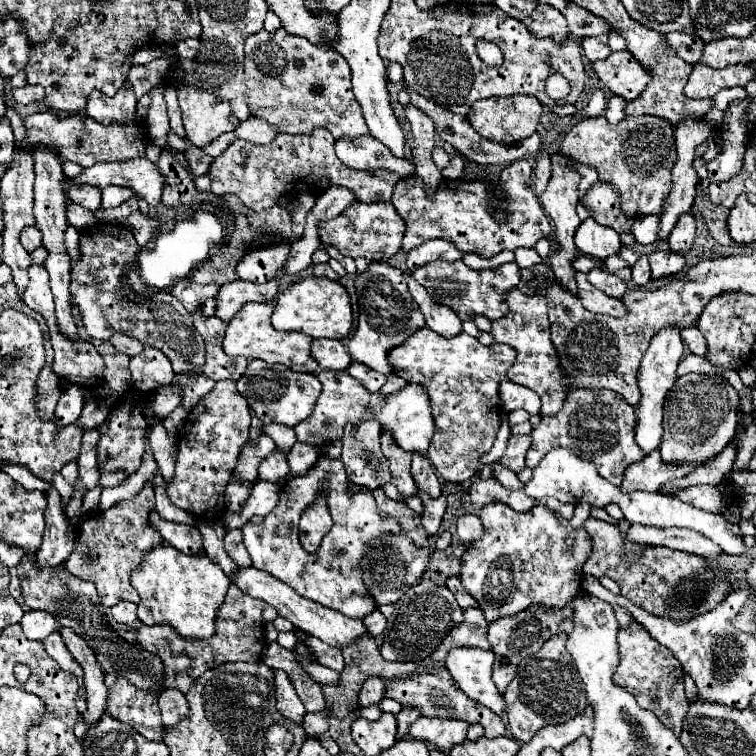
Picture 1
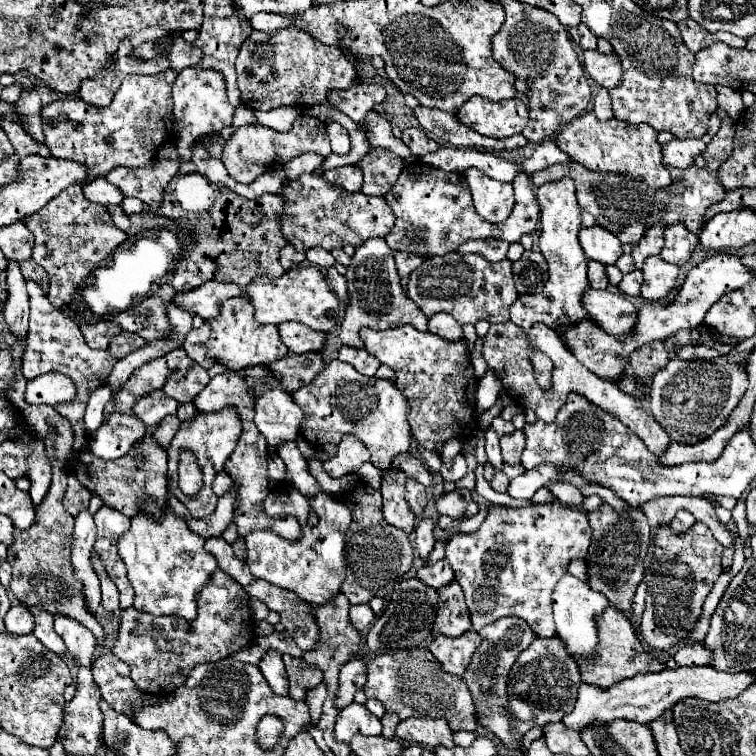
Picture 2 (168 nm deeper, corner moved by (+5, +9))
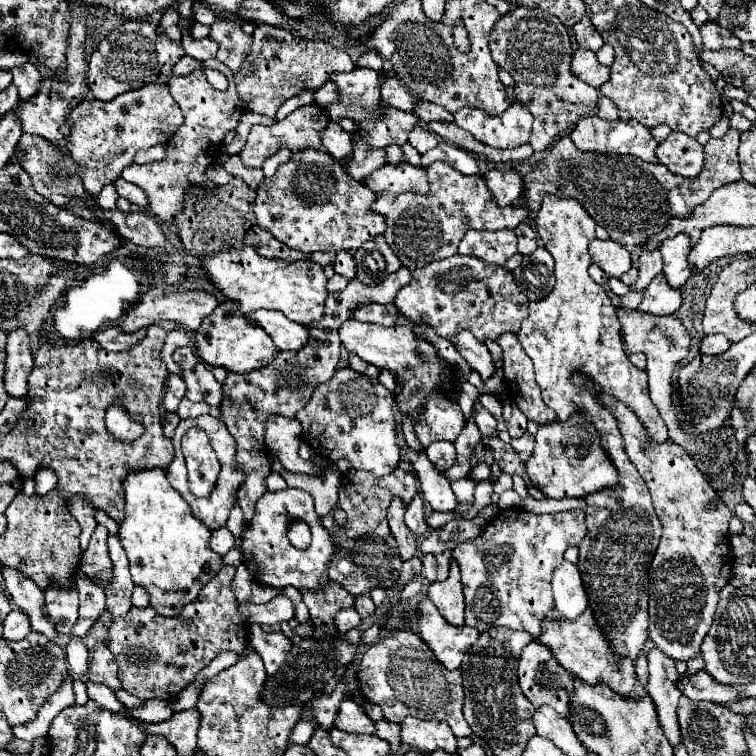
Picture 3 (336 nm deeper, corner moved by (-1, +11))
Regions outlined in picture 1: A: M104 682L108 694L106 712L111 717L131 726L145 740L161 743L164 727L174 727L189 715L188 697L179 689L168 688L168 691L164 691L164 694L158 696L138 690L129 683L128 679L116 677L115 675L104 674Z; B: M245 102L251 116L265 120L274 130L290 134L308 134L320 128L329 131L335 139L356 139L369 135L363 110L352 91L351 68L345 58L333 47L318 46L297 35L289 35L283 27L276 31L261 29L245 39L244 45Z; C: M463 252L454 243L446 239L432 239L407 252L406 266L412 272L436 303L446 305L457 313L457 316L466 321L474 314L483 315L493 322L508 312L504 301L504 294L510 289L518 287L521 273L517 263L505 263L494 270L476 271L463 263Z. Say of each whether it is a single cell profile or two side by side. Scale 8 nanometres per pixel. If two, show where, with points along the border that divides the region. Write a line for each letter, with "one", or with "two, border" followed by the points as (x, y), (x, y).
A: two, border (158, 696), (157, 705), (160, 710), (161, 722), (164, 726)
B: one
C: two, border (461, 260), (448, 261), (436, 259), (421, 264), (411, 271)

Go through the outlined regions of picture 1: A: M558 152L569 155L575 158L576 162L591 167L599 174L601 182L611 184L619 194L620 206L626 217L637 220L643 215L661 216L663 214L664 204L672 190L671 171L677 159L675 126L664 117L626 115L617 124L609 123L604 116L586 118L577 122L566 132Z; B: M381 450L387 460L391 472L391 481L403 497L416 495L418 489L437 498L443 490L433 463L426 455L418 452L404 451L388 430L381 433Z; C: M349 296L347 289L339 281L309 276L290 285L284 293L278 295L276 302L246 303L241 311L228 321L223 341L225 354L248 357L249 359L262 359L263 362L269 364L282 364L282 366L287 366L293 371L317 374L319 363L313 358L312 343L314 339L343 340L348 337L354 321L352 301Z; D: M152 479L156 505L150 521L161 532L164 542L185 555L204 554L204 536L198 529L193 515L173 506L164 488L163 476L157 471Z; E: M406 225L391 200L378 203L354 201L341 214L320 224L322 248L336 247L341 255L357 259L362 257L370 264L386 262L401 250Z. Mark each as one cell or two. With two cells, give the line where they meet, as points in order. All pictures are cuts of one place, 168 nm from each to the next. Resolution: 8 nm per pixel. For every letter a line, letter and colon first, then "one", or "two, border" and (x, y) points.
A: one
B: two, border (412, 452), (410, 472), (418, 488)
C: two, border (276, 302), (269, 322), (277, 330), (298, 331), (307, 334), (313, 340)
D: two, border (154, 510), (167, 520), (196, 525)
E: one

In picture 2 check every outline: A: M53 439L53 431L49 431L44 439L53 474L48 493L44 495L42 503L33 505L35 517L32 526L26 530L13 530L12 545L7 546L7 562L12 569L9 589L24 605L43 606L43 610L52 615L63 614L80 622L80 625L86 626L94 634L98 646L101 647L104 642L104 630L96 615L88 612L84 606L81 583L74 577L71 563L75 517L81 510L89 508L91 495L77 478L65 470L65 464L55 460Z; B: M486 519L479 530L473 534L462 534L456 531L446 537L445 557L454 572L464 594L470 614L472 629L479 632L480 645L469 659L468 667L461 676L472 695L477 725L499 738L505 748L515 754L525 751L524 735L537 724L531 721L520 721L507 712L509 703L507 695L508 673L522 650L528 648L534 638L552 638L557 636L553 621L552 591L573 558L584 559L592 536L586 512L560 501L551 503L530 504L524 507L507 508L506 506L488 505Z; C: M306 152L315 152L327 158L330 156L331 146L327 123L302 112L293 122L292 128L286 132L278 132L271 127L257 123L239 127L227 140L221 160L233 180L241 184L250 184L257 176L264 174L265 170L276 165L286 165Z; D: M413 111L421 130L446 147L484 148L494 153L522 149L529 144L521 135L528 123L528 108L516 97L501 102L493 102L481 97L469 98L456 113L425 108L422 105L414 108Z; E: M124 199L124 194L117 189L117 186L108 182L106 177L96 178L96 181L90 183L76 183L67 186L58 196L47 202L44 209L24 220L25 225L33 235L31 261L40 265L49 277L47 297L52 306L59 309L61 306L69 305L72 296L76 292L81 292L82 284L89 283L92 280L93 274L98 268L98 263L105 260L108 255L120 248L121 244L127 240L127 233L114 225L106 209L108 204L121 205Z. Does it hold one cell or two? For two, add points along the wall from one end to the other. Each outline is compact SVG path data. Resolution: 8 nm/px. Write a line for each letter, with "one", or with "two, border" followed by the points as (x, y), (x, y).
A: two, border (69, 473), (61, 504), (74, 517)
B: two, border (478, 631), (501, 617), (515, 616), (519, 617), (536, 636)
C: one
D: two, border (455, 113), (454, 116), (463, 125), (487, 137), (498, 139), (515, 133), (520, 134)
E: two, border (83, 183), (82, 193), (90, 201), (105, 205)

